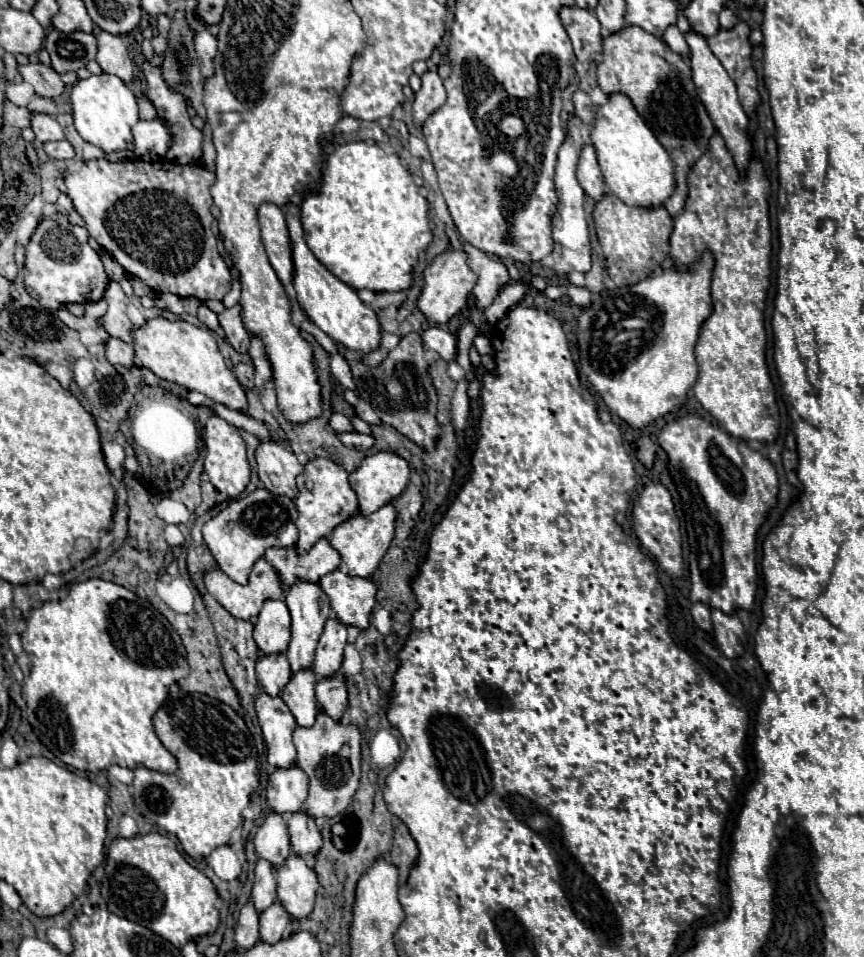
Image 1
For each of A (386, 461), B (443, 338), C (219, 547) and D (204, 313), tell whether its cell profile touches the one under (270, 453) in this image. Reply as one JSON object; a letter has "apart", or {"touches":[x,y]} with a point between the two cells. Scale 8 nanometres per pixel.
{"A":"apart","B":"apart","C":{"touches":[277,494]},"D":"apart"}

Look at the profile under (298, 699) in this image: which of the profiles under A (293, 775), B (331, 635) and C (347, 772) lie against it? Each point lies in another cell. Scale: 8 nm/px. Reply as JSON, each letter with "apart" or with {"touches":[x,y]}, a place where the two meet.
{"A":"apart","B":{"touches":[314,672]},"C":{"touches":[312,724]}}

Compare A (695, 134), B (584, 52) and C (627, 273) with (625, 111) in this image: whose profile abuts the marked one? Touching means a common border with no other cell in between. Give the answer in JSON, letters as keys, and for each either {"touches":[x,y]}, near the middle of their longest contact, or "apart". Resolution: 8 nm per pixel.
{"A":{"touches":[654,135]},"B":"apart","C":{"touches":[630,204]}}

